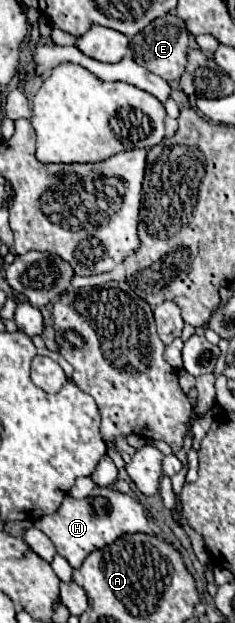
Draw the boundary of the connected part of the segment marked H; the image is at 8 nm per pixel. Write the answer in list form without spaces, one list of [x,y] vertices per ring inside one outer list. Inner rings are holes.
[[[96,486],[92,494],[84,500],[66,496],[58,512],[40,518],[38,522],[34,522],[34,526],[40,528],[54,542],[58,554],[64,556],[72,568],[80,568],[80,564],[90,552],[116,542],[124,534],[134,534],[134,532],[154,534],[150,530],[144,506],[136,498],[132,498],[130,494],[122,494],[114,488],[100,488],[100,486]]]

